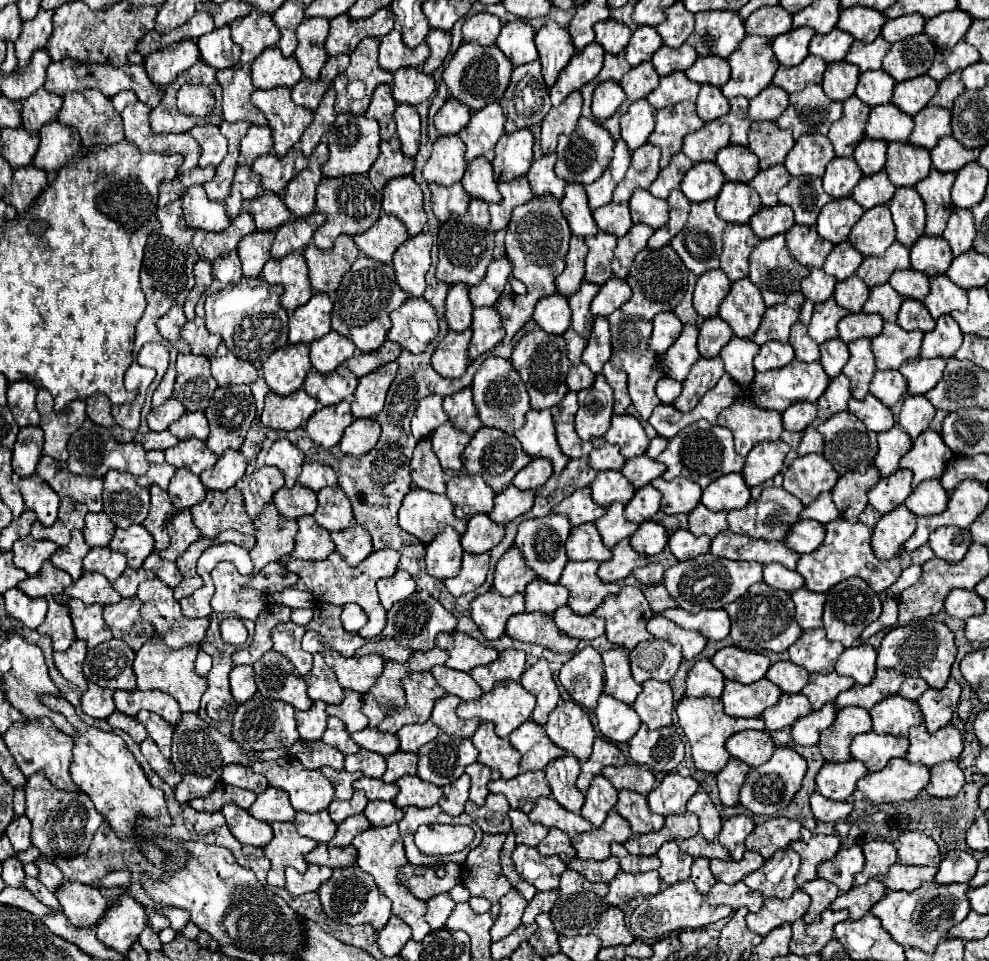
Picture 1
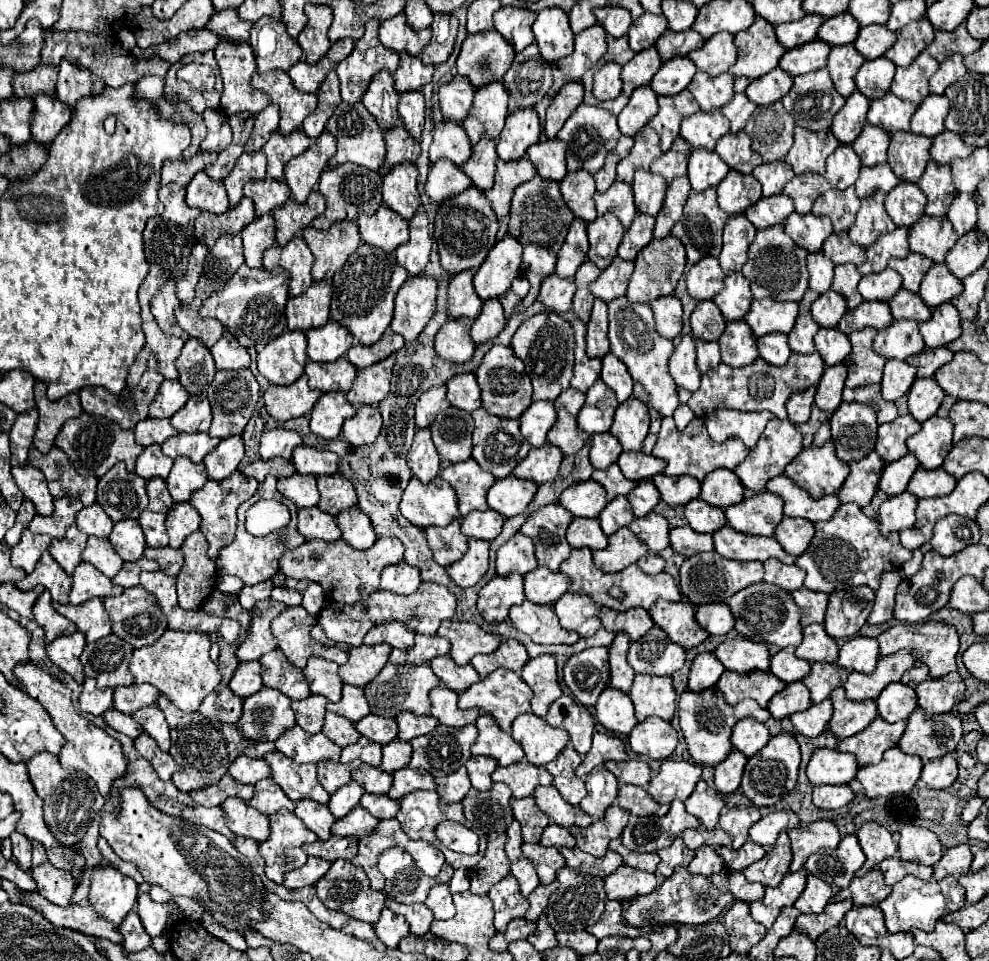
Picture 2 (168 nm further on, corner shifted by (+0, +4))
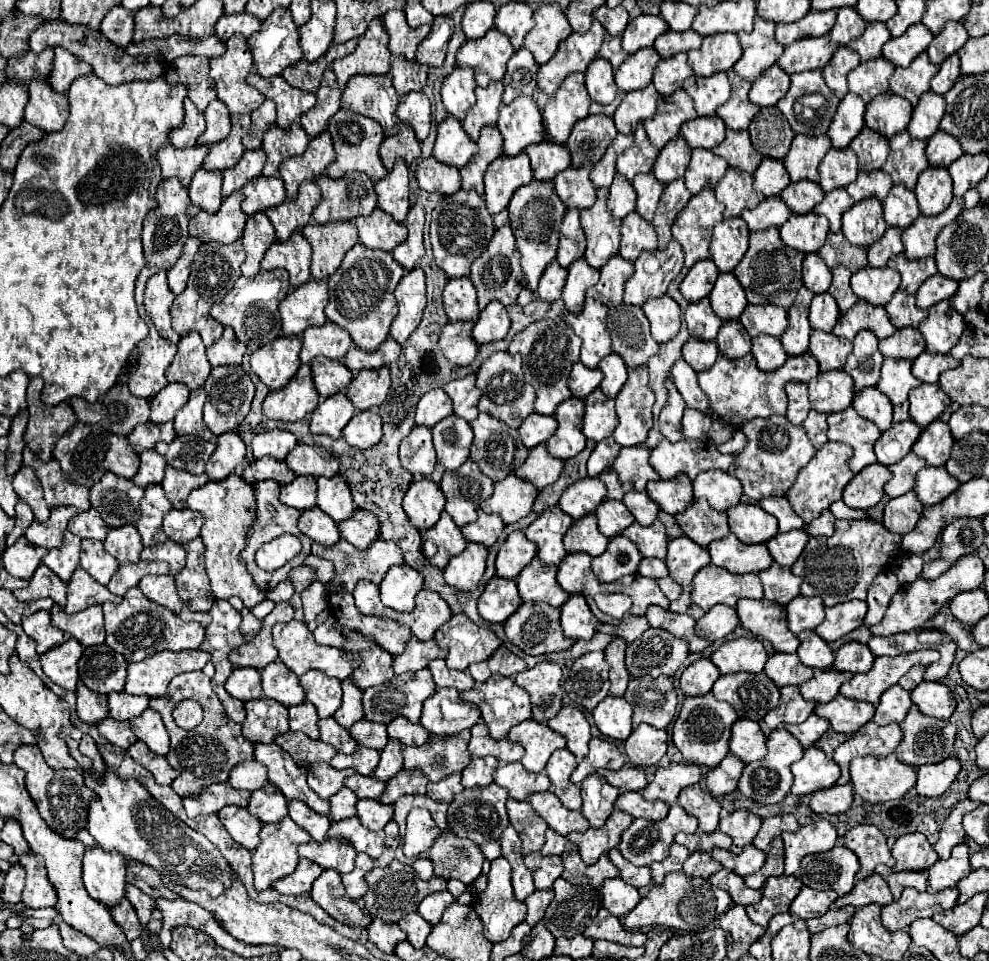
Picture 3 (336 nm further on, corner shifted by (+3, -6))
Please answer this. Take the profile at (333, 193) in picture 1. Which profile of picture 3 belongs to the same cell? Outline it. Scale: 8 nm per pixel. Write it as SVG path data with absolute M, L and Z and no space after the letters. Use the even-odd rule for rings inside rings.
M347 173L341 179L321 175L315 183L323 195L321 203L313 211L313 221L317 225L353 221L359 215L373 213L377 207L373 181L365 173Z

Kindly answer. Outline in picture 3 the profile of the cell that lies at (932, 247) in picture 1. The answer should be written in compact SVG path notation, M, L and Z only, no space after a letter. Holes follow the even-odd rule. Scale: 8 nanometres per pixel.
M955 197L951 201L951 205L941 213L941 215L935 215L935 217L917 217L917 221L907 227L903 231L903 245L905 245L905 257L909 259L921 259L921 257L933 257L935 249L937 249L937 233L953 223L953 219L959 215L961 211L961 201L963 197Z

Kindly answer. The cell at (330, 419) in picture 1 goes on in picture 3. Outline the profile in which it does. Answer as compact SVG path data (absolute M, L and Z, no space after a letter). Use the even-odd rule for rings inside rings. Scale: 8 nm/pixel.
M335 393L333 397L323 399L311 417L311 431L315 435L329 435L339 439L343 435L343 427L355 415L353 403L345 397L345 393Z

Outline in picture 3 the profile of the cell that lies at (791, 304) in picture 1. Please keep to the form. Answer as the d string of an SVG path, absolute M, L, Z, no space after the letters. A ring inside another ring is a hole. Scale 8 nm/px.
M747 305L739 321L743 323L745 331L751 337L759 335L781 337L781 333L785 333L785 329L789 327L787 311L773 305Z

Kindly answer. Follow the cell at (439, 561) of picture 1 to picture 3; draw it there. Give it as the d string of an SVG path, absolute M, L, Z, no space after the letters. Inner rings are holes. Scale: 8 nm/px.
M445 511L441 513L441 519L431 529L423 531L423 539L433 541L439 549L437 555L429 559L437 569L445 569L449 559L463 553L467 547L467 541L463 539L461 529L453 523L449 513L445 513Z

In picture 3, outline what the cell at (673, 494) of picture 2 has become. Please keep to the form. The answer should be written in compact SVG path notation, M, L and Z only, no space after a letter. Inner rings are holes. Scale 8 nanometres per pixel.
M677 475L669 481L649 481L647 495L661 507L661 511L677 515L693 503L693 485L685 475Z

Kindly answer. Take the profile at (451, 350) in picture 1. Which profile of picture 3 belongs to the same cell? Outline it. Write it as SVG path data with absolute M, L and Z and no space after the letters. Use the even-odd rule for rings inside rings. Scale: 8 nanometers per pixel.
M471 321L447 323L443 327L439 345L441 345L441 351L445 353L445 359L451 361L453 365L471 365L477 355L479 347L471 337L471 329L473 329Z

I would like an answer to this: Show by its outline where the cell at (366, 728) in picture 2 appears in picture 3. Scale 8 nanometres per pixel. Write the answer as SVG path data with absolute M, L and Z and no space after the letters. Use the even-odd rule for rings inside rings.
M361 719L357 721L351 729L349 729L351 737L359 743L359 745L365 745L365 747L371 747L371 749L377 749L381 751L389 737L387 737L387 727L383 723L371 723L367 719Z

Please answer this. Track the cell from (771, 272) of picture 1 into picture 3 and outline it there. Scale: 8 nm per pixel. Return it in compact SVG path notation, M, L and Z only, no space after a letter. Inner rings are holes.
M767 229L763 233L751 233L749 237L749 249L743 257L743 261L733 269L735 277L743 285L747 293L747 301L751 305L779 305L783 309L789 309L797 297L797 289L803 287L801 279L801 261L803 255L795 249L789 249L779 235L779 229Z

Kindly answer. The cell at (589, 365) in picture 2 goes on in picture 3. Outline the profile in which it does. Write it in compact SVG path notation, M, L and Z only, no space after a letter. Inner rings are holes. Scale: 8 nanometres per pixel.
M577 361L569 377L569 389L575 397L585 399L595 387L599 387L601 379L603 379L603 373L599 369L587 369L581 361Z

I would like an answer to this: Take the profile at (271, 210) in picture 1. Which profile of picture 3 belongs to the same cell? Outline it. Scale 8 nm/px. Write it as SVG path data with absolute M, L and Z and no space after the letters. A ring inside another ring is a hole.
M257 177L243 187L243 211L247 215L267 211L269 207L281 205L285 201L285 187L279 177Z

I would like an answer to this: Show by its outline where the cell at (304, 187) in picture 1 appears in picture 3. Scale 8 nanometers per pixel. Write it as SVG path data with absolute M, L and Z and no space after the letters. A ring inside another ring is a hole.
M321 133L315 139L311 139L309 147L301 157L283 161L279 175L285 183L287 199L295 201L299 193L299 185L303 185L305 181L315 181L319 175L323 175L333 159L335 159L335 151L331 145L331 137L329 133Z

